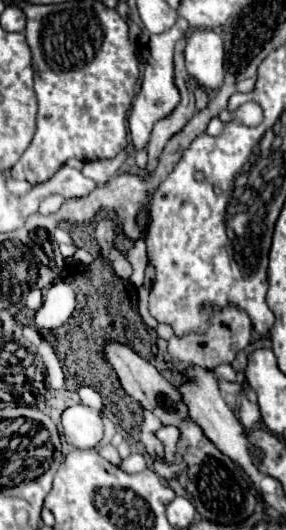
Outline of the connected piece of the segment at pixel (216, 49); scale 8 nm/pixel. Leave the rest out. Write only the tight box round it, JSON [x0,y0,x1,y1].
[185,30,223,90]

